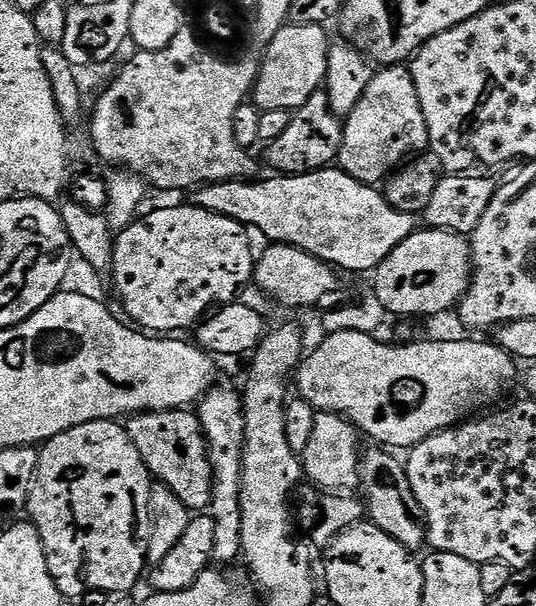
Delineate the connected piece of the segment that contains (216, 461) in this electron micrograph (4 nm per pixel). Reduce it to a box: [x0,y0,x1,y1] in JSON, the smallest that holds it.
[197,386,245,563]

